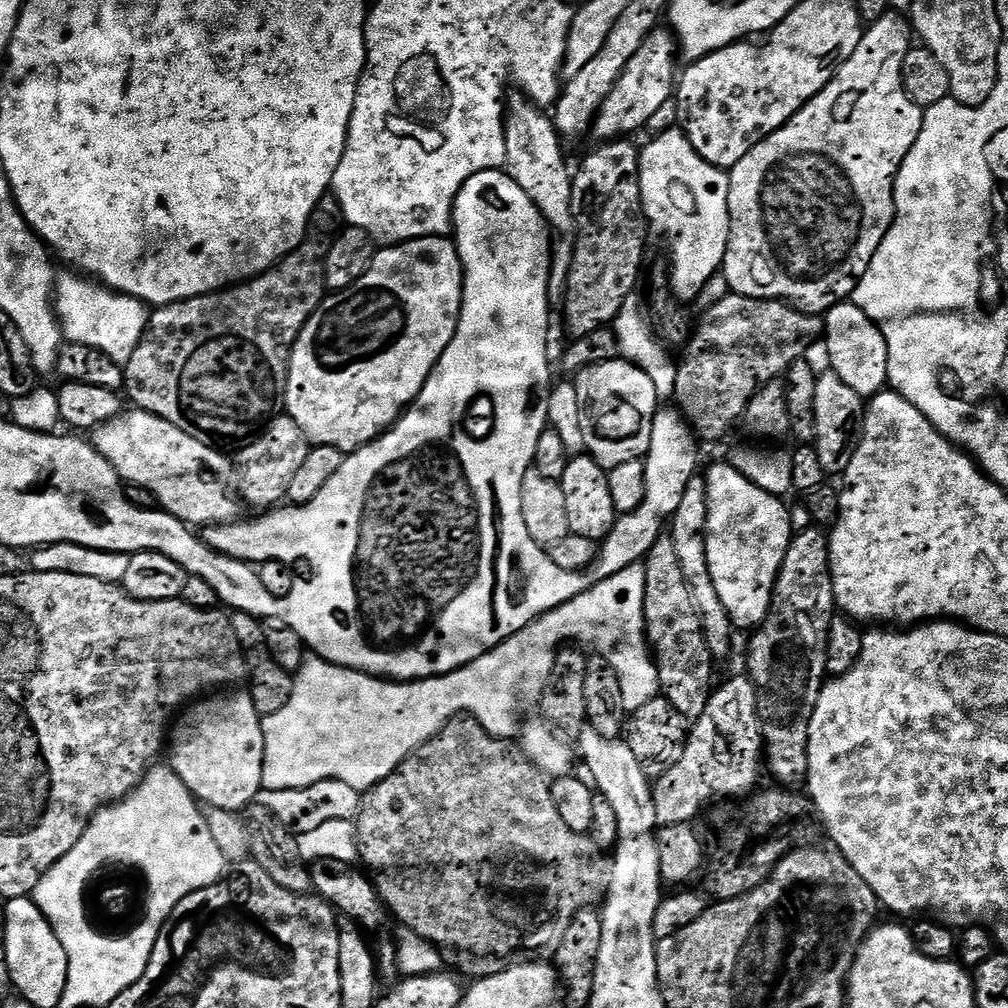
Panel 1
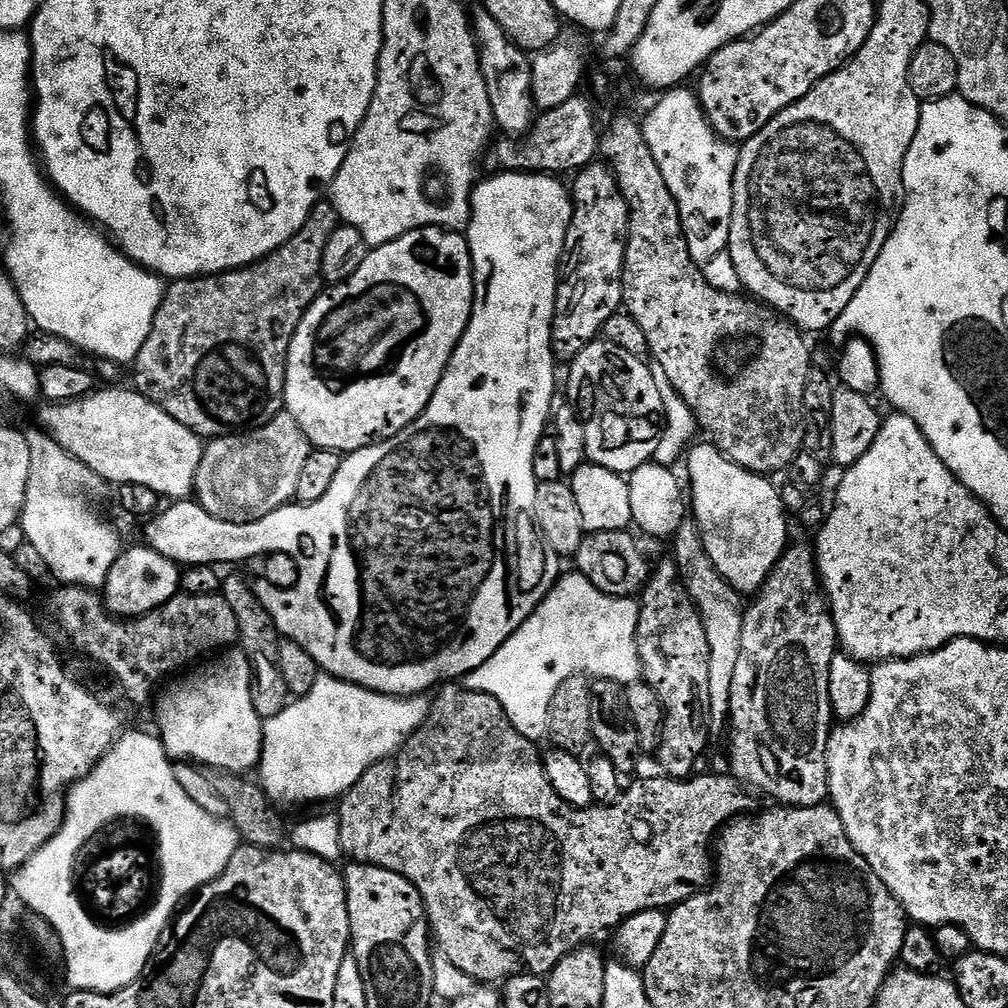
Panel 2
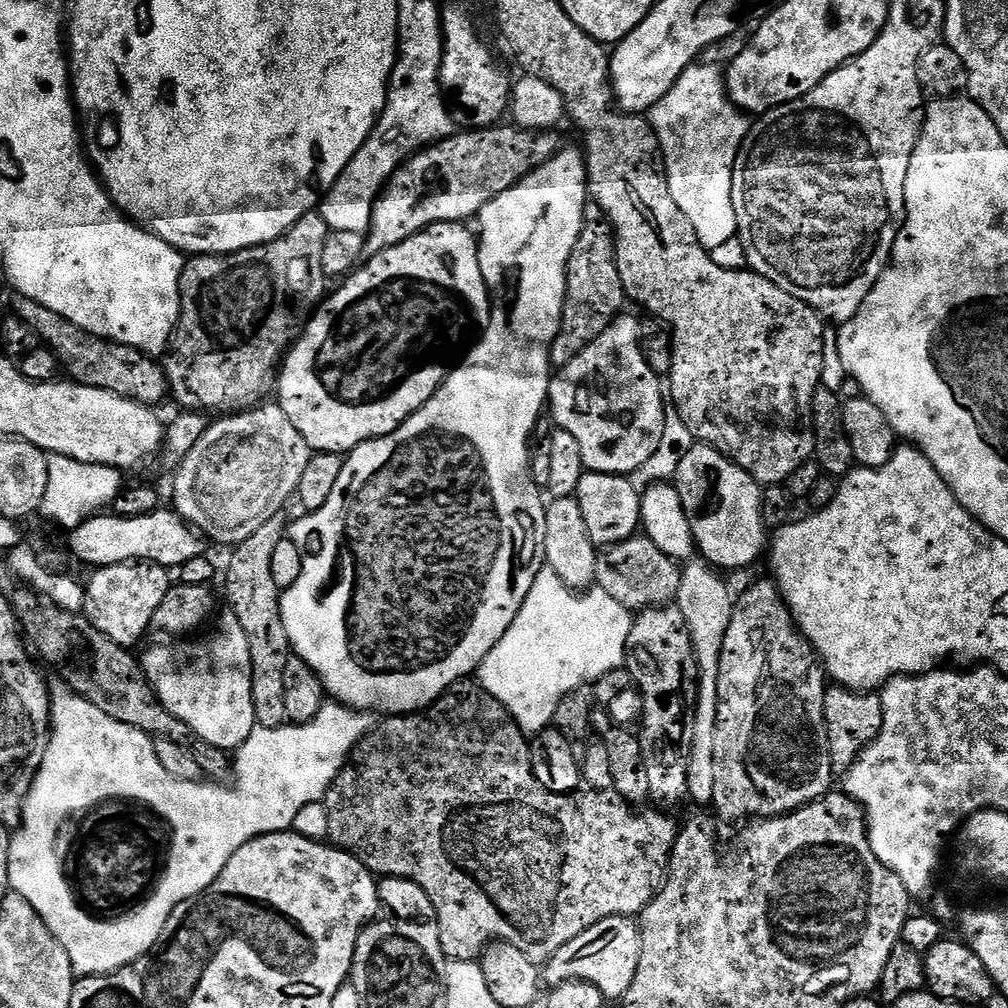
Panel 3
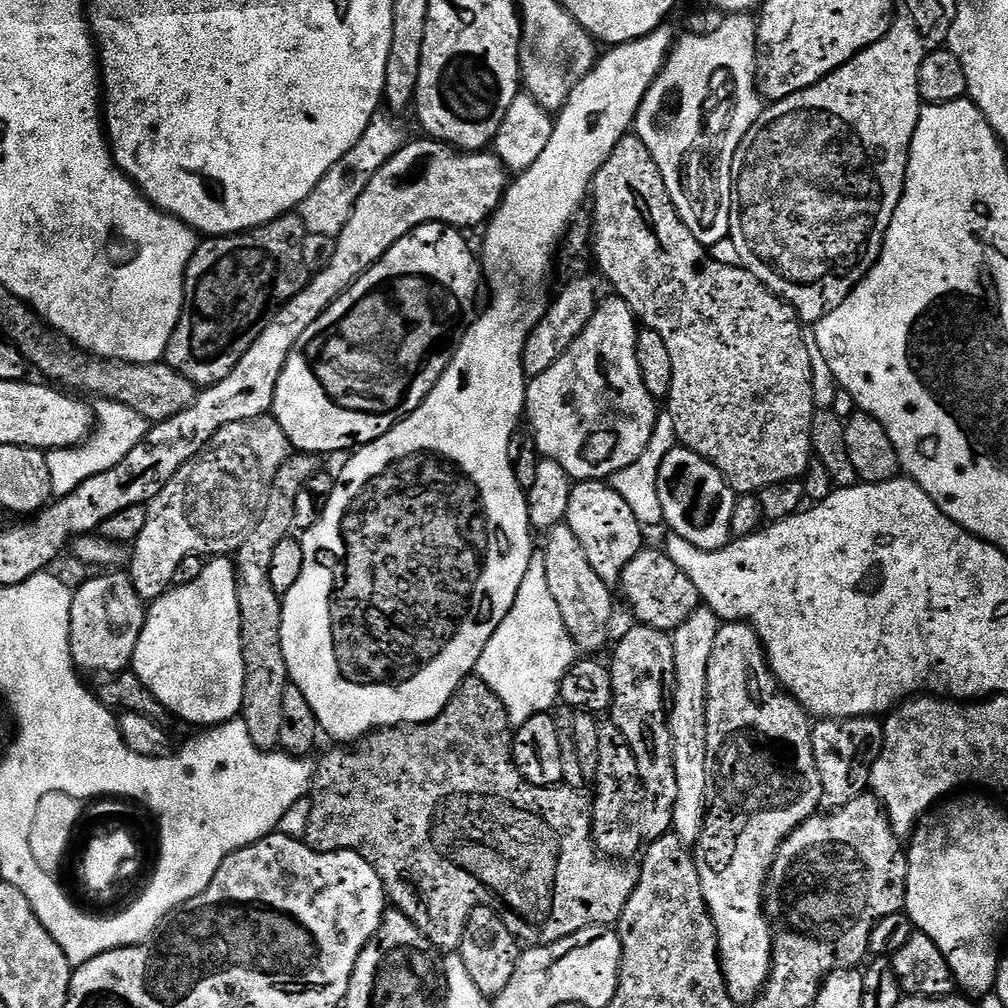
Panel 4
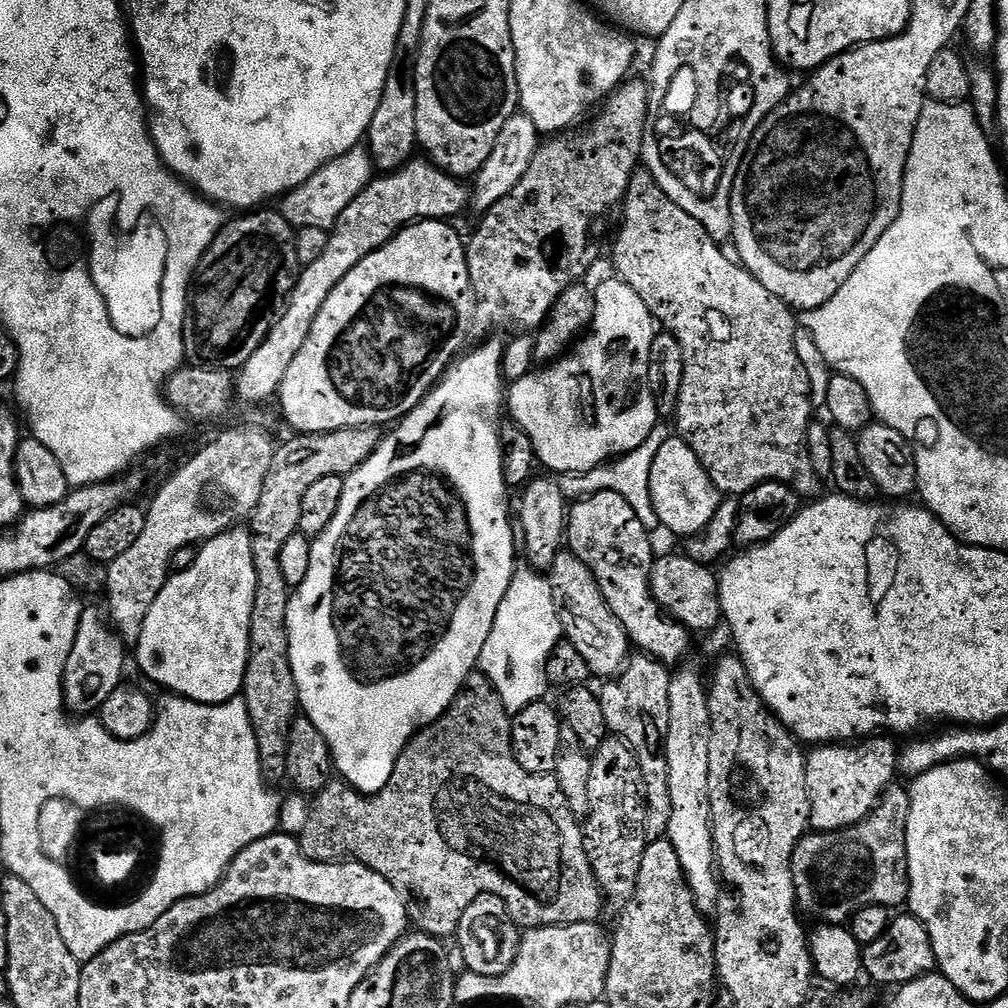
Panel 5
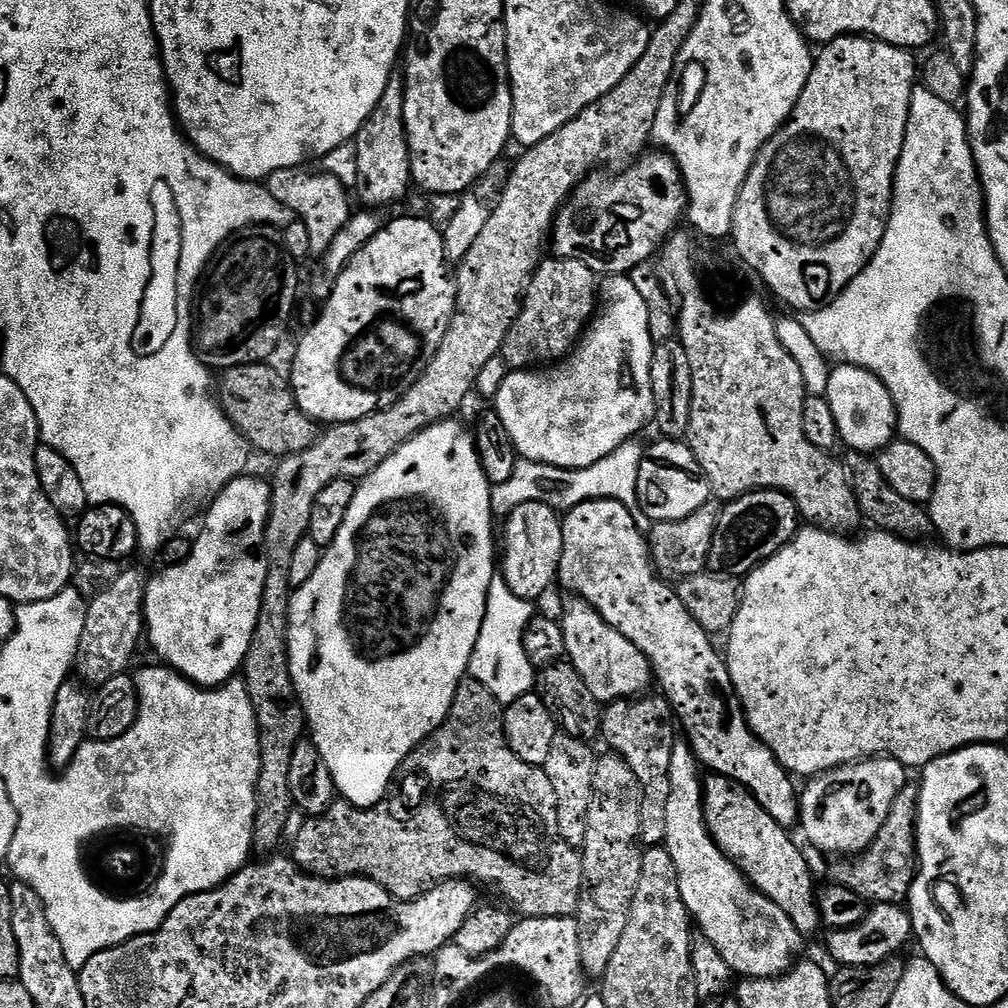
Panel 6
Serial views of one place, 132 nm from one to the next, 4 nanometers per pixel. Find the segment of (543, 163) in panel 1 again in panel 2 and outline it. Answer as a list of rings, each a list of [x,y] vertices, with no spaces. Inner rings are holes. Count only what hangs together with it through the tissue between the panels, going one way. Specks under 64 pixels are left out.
[[[483,6],[477,7],[470,16],[472,30],[476,34],[476,48],[480,52],[480,69],[486,82],[486,94],[490,98],[492,118],[497,129],[505,137],[523,138],[527,136],[538,116],[535,100],[532,99],[532,62],[529,53],[516,45],[494,22],[494,18]]]

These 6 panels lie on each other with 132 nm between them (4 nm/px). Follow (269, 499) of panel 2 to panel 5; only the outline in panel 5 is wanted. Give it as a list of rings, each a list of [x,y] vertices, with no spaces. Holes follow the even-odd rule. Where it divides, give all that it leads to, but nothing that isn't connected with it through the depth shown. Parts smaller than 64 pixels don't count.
[[[232,428],[229,432],[221,434],[217,440],[212,440],[205,446],[201,452],[196,452],[160,489],[156,492],[156,497],[152,500],[152,505],[147,505],[146,511],[146,527],[142,530],[142,535],[138,538],[138,542],[134,542],[134,546],[130,546],[130,550],[126,550],[126,554],[122,554],[119,558],[114,558],[114,562],[107,565],[106,568],[106,585],[108,584],[108,608],[106,607],[106,616],[113,628],[116,629],[116,635],[124,641],[125,645],[135,646],[140,640],[142,634],[142,626],[146,626],[146,614],[150,614],[150,606],[154,606],[154,598],[158,598],[158,594],[162,590],[162,586],[168,581],[170,569],[172,566],[172,556],[178,550],[182,550],[182,546],[196,546],[205,540],[212,540],[218,534],[222,534],[228,528],[234,528],[243,525],[245,521],[251,517],[252,512],[258,506],[258,498],[262,498],[262,486],[266,482],[266,474],[270,470],[270,462],[274,451],[274,443],[260,428]]]

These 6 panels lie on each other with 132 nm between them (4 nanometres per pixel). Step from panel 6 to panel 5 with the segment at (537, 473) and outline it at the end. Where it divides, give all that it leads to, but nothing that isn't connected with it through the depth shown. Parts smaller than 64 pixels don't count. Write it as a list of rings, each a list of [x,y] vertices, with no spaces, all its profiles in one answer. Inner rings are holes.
[[[658,426],[648,435],[646,442],[642,442],[642,446],[638,446],[638,450],[627,452],[625,456],[613,459],[607,464],[599,464],[589,472],[561,475],[558,480],[560,488],[568,498],[583,498],[592,496],[595,492],[618,494],[622,498],[626,498],[626,502],[630,502],[630,506],[634,506],[634,514],[638,514],[638,522],[642,522],[646,531],[649,534],[655,533],[655,528],[659,529],[661,523],[654,510],[654,502],[650,498],[650,466],[654,466],[654,458],[658,454],[658,450],[662,450],[662,446],[669,438],[669,433],[664,433],[663,427]]]

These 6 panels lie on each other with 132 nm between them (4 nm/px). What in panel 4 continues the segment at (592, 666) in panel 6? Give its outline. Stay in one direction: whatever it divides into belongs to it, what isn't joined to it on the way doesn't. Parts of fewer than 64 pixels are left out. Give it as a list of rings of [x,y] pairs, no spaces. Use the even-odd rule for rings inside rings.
[[[567,523],[547,529],[548,541],[544,544],[542,563],[546,566],[546,582],[550,586],[550,594],[554,594],[554,602],[558,602],[558,610],[566,622],[566,628],[572,639],[585,653],[596,654],[608,640],[608,627],[612,624],[612,592],[613,589],[590,566],[590,558],[586,558],[586,550],[582,550],[582,542],[574,534]]]

